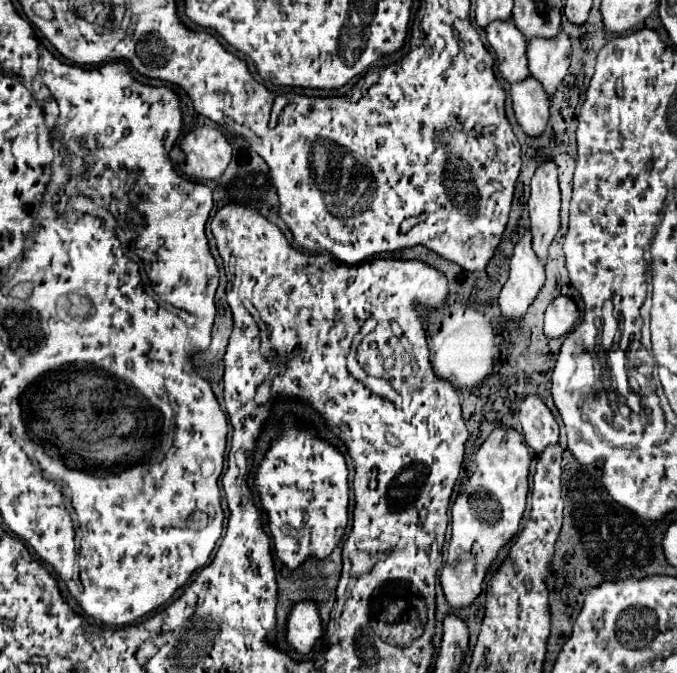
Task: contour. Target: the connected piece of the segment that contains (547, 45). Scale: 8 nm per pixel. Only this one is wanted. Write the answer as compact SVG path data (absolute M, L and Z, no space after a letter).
M560 31L556 37L532 37L526 47L530 75L536 77L548 95L554 95L570 65L570 35Z

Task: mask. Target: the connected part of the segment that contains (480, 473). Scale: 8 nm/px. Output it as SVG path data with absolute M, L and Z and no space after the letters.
M496 427L476 451L476 457L472 459L472 467L476 469L452 505L452 537L448 545L448 557L440 567L440 585L450 607L454 609L470 607L476 601L476 597L482 591L482 581L486 577L490 563L494 561L498 551L518 533L520 519L526 509L526 495L529 493L528 477L531 462L532 454L528 445L524 443L524 437L510 427Z

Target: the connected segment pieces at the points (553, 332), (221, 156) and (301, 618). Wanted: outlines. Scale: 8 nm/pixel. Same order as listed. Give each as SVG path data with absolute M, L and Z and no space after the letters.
M564 295L554 297L544 315L546 337L554 339L554 337L562 337L562 335L570 333L578 321L578 317L580 317L578 307L570 297L564 297Z
M212 127L190 131L180 141L180 149L184 151L184 163L180 163L180 169L192 179L216 180L232 159L232 147L226 135Z
M304 601L294 605L288 617L288 643L300 653L306 655L314 647L314 643L322 637L322 625L318 617L316 603Z

